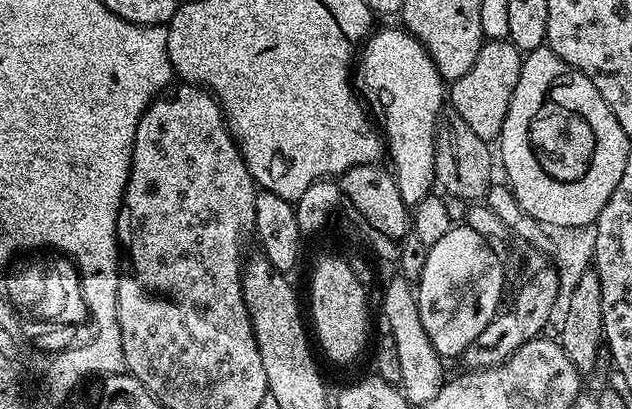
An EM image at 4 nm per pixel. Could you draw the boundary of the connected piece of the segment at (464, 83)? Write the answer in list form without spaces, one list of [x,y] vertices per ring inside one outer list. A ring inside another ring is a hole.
[[[509,39],[501,41],[484,40],[473,67],[461,75],[461,79],[450,82],[449,105],[466,125],[477,134],[477,139],[488,143],[498,142],[505,115],[509,115],[509,103],[513,91],[517,91],[517,79],[521,79],[524,54]]]

